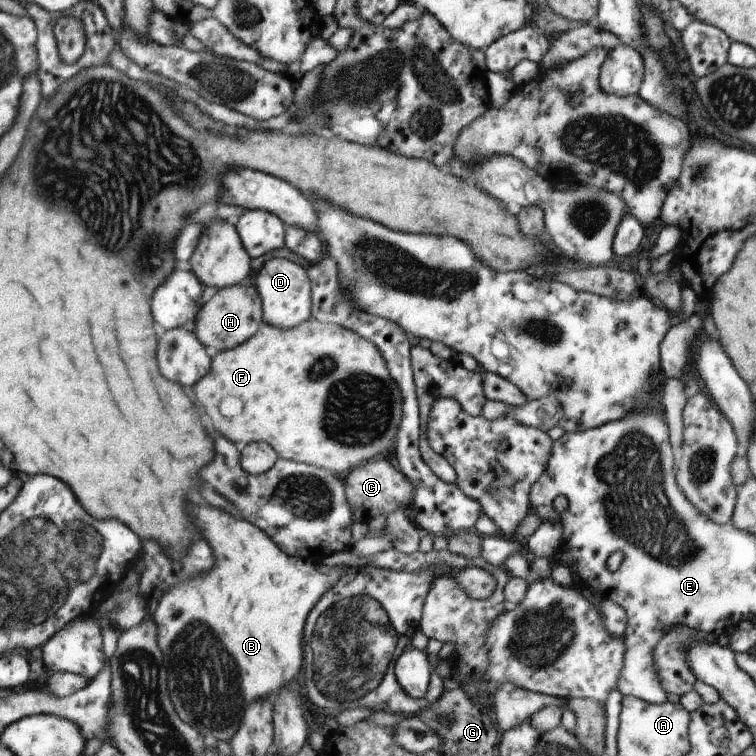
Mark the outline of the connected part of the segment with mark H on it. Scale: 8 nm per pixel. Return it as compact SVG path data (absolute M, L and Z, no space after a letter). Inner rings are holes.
M235 284L218 289L209 295L201 312L197 314L194 331L205 346L223 352L233 350L253 338L259 332L263 321L263 299L256 285Z

